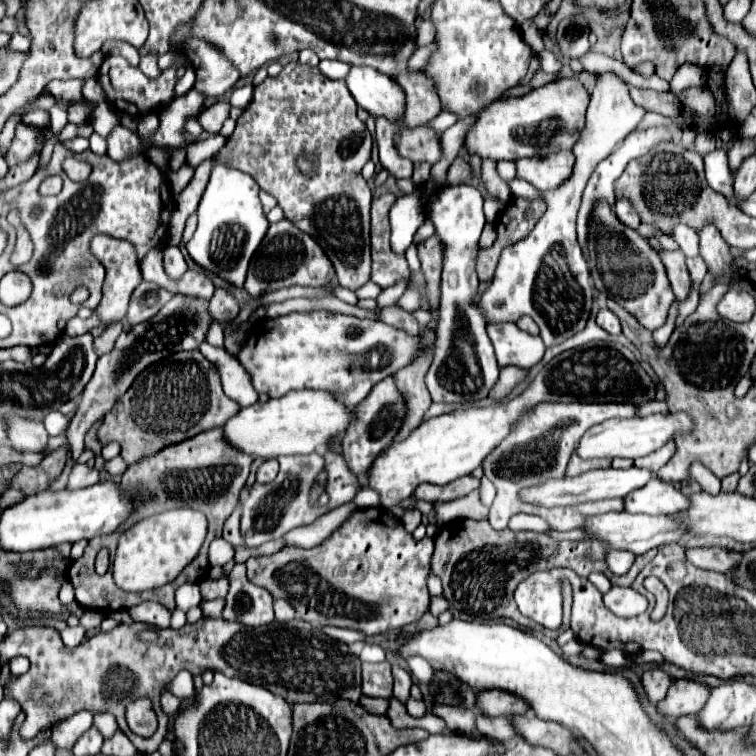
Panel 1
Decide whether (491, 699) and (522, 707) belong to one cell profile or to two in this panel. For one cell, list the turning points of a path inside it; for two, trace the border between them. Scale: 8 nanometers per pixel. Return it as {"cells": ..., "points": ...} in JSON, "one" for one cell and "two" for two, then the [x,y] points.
{"cells":"one","points":[[506,706]]}

